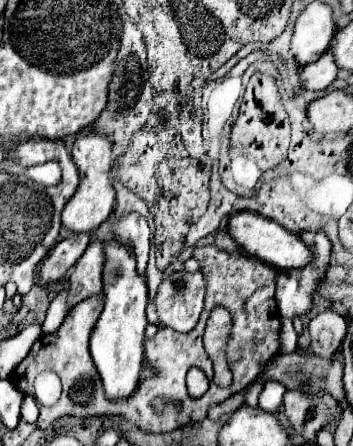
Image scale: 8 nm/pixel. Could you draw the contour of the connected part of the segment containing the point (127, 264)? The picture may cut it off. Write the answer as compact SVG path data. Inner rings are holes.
M108 242L104 264L104 310L90 334L90 356L104 384L104 394L108 400L122 400L132 396L138 388L142 360L144 360L144 340L146 340L146 304L148 292L144 292L146 280L136 272L136 260L128 254L128 248L118 242Z

